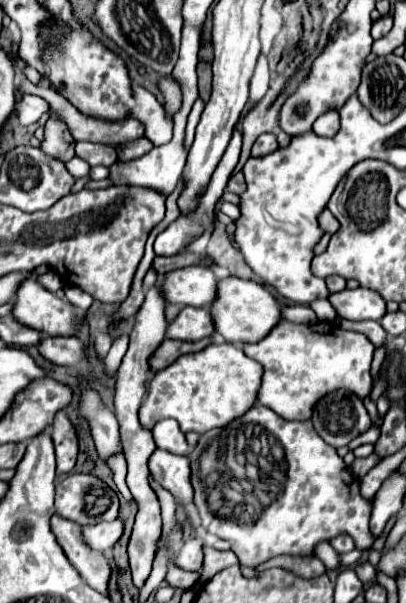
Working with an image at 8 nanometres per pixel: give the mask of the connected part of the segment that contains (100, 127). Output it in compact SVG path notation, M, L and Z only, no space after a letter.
M20 77L16 83L16 93L34 93L45 99L51 109L57 110L64 118L75 141L101 142L116 147L144 135L144 123L138 119L110 123L82 115L61 95L51 89L32 85L26 77Z

